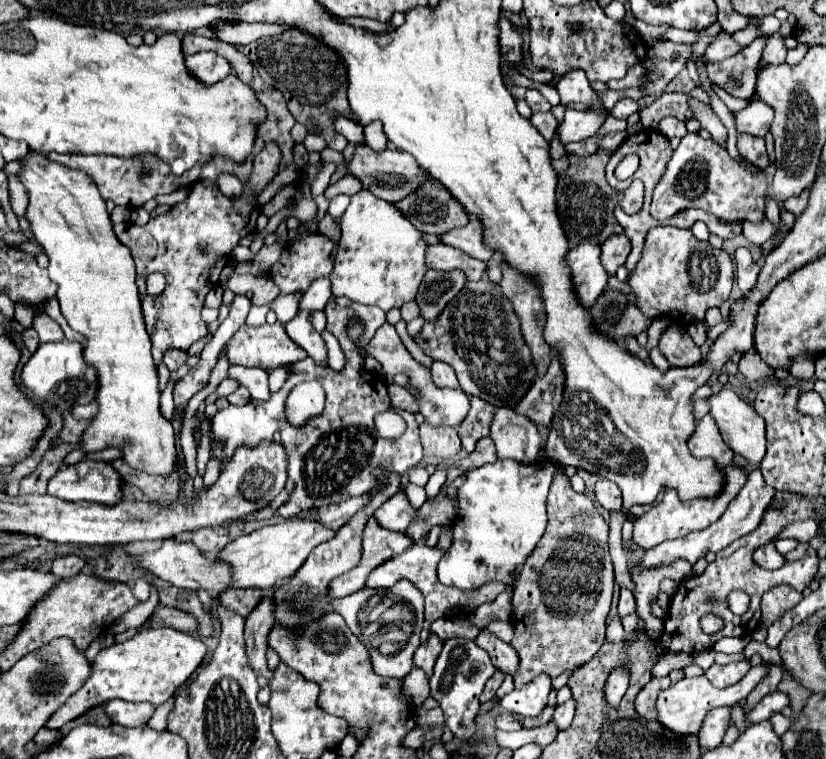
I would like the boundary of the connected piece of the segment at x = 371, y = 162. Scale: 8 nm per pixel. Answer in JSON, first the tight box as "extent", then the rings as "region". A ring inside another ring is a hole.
{"extent":[348,144,426,202],"region":[[[360,144],[354,148],[352,160],[348,164],[348,172],[362,182],[364,190],[370,190],[374,196],[388,200],[388,202],[402,200],[404,196],[408,196],[410,192],[414,192],[418,188],[418,182],[422,182],[426,178],[426,172],[406,152],[402,152],[402,150],[374,152],[366,144]]]}

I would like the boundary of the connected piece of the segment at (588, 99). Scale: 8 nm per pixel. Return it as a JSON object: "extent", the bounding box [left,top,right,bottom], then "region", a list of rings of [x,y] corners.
{"extent":[556,68,600,108],"region":[[[578,68],[560,76],[560,80],[556,84],[556,90],[558,90],[562,102],[566,102],[566,104],[568,102],[580,102],[586,108],[600,106],[600,100],[596,96],[596,92],[590,88],[590,82],[588,82],[586,74]]]}

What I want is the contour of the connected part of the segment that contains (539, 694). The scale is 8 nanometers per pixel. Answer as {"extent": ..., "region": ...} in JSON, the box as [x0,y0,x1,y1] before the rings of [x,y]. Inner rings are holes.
{"extent":[500,676,550,716],"region":[[[536,676],[536,680],[528,682],[524,688],[506,694],[500,700],[500,704],[512,714],[538,716],[548,704],[548,694],[550,694],[550,678]]]}

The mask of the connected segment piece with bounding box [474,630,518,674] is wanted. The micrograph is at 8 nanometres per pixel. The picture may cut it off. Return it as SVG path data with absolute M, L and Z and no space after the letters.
M482 630L474 642L490 654L490 660L496 670L500 670L504 674L514 674L518 670L518 656L516 656L514 648L510 648L510 644L498 640L494 634L490 634L486 630Z

